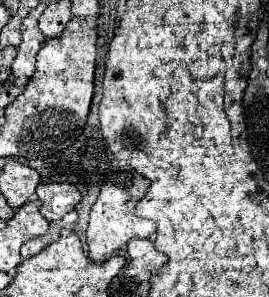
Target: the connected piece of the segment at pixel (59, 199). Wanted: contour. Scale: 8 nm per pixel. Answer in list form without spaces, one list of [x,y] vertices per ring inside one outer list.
[[[50,182],[50,184],[38,184],[36,196],[42,202],[40,214],[52,222],[62,220],[64,214],[74,210],[74,206],[80,202],[80,192],[76,186],[68,182]]]

